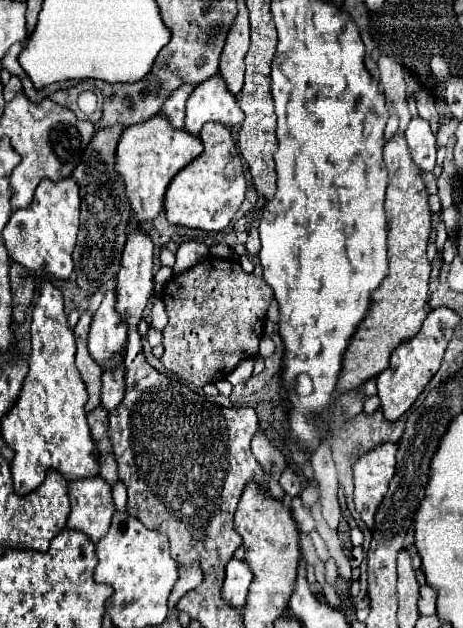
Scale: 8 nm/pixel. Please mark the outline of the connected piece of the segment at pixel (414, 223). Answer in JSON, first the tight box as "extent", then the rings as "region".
{"extent":[338,131,432,395],"region":[[[396,131],[396,135],[386,141],[384,145],[384,163],[388,167],[388,189],[386,189],[386,215],[388,215],[388,255],[390,255],[390,275],[382,281],[382,285],[374,291],[372,295],[372,307],[368,311],[368,315],[364,317],[362,325],[358,327],[356,335],[352,337],[346,355],[344,355],[344,367],[338,379],[338,395],[356,389],[358,385],[366,383],[372,377],[378,377],[386,367],[388,367],[388,359],[390,353],[404,343],[406,339],[412,339],[418,331],[422,321],[426,319],[430,307],[428,307],[428,283],[430,283],[430,261],[426,259],[426,245],[430,239],[430,231],[432,231],[432,211],[428,207],[428,189],[422,181],[422,171],[420,167],[412,161],[412,155],[408,151],[406,145],[406,137],[402,131]]]}

